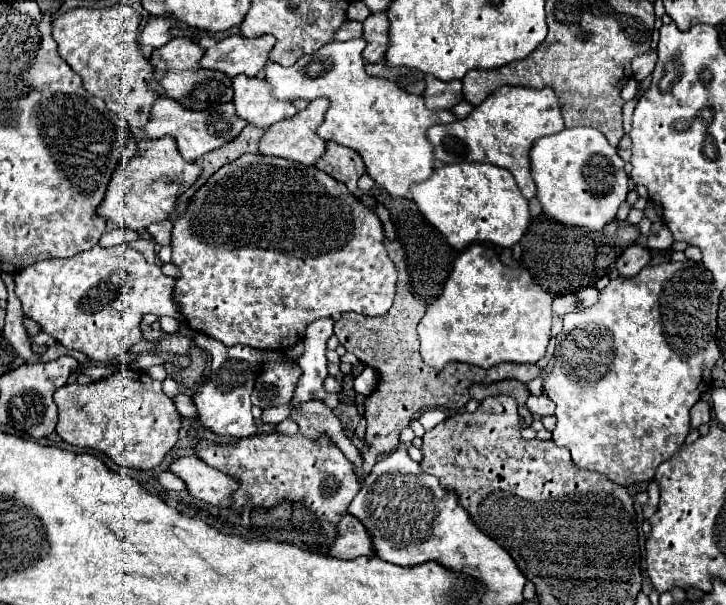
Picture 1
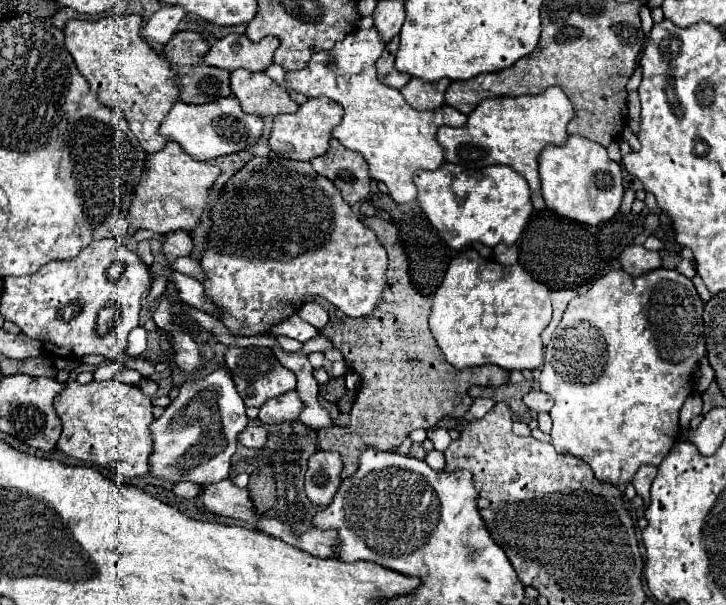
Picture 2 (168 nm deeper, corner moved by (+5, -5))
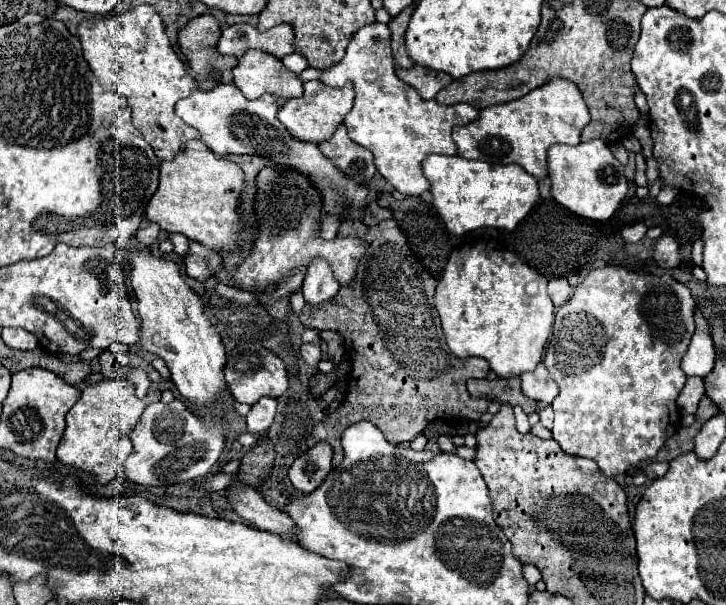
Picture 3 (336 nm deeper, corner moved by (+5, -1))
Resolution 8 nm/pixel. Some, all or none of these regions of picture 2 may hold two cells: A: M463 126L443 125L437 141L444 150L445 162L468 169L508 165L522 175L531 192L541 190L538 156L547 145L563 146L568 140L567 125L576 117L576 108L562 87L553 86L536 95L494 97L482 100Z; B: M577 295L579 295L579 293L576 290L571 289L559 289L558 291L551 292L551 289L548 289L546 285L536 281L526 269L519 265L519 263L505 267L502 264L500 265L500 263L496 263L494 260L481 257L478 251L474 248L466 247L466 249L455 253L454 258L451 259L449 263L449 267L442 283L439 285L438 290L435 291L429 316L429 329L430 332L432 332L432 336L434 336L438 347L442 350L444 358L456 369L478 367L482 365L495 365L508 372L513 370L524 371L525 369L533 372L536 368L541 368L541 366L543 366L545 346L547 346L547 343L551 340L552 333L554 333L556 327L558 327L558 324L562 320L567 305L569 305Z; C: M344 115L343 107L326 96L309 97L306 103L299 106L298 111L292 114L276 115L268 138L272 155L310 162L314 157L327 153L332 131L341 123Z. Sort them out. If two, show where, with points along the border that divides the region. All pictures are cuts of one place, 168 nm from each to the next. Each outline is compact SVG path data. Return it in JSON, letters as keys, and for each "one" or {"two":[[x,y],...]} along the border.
{"A":"one","B":{"two":[[551,292],[550,303],[552,305],[552,313],[549,322],[540,335],[544,346]]},"C":"one"}

